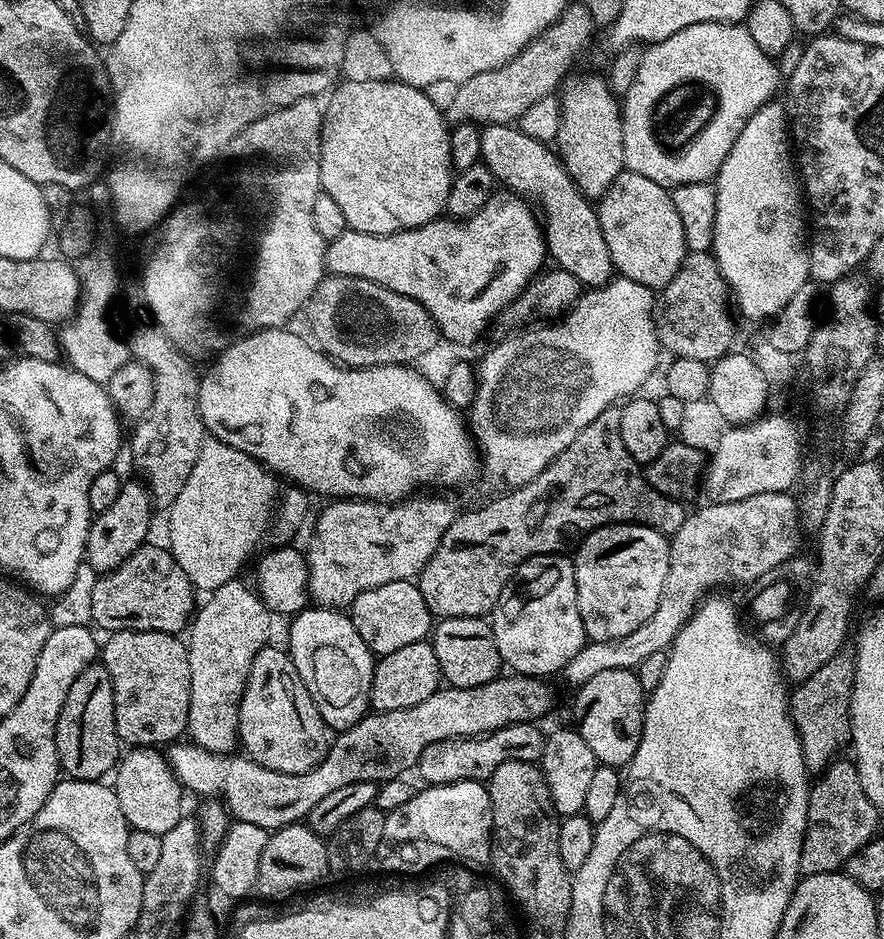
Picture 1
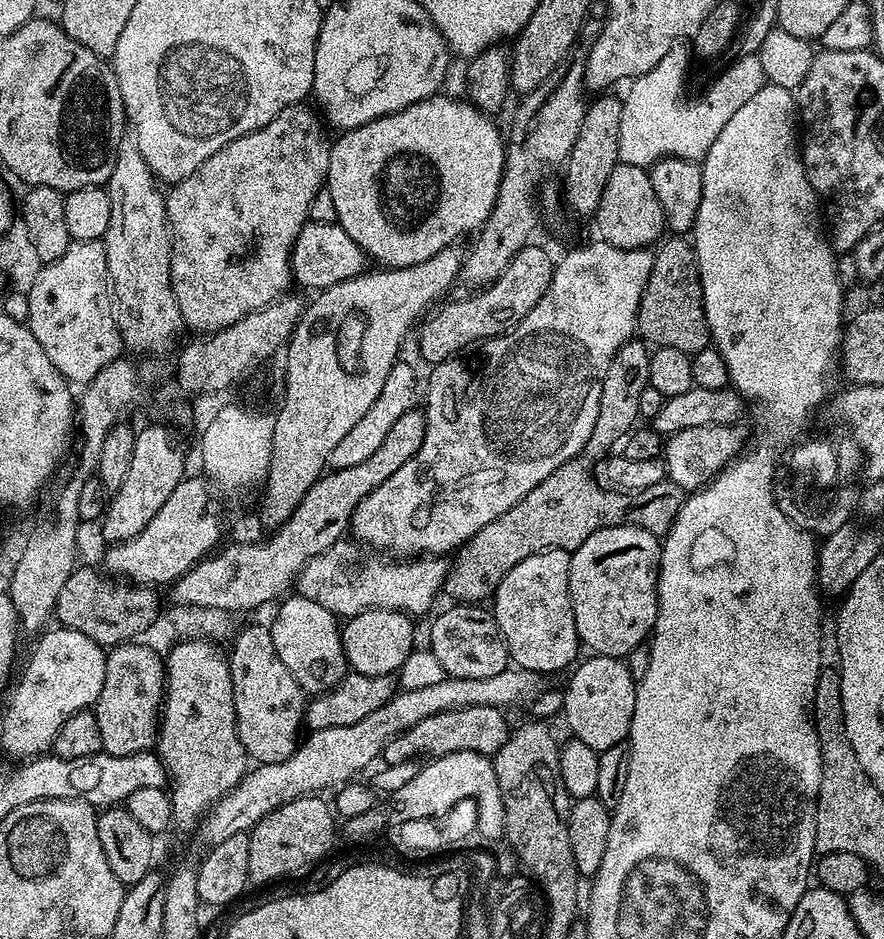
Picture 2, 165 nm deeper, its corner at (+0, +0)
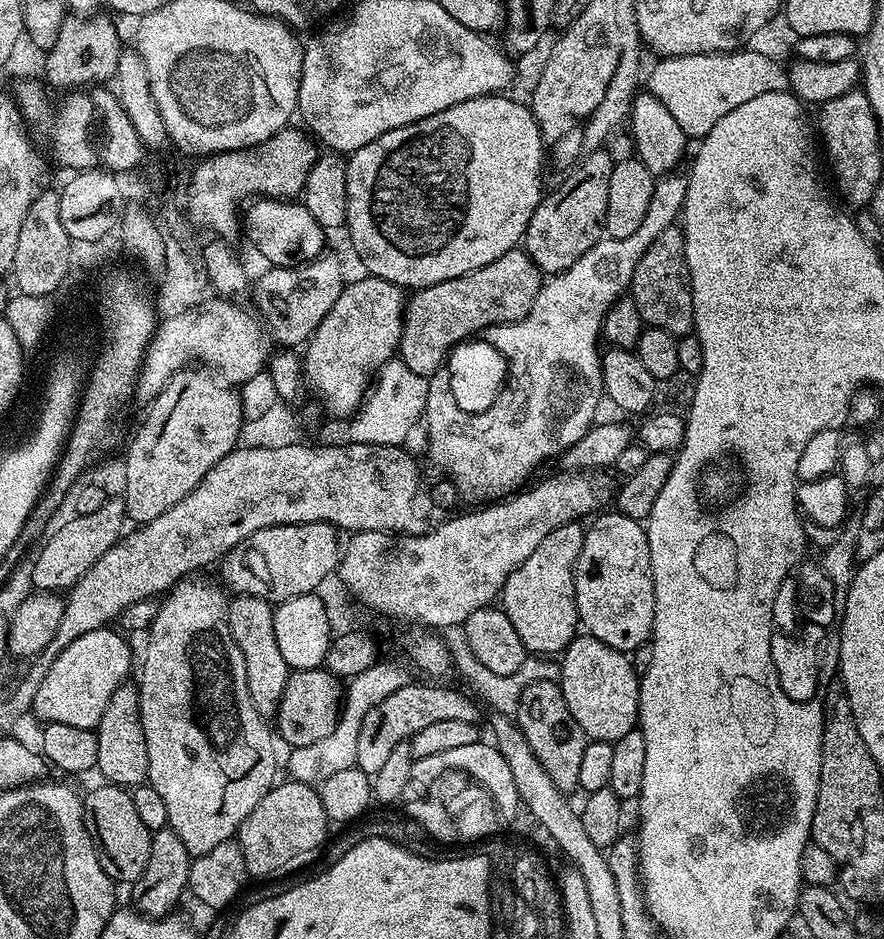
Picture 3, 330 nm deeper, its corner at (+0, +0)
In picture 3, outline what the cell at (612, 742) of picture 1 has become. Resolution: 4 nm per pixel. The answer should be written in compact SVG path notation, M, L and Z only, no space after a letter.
M577 634L558 661L558 683L566 698L566 706L589 741L601 740L613 745L622 734L630 734L637 727L640 676L633 670L631 659L625 653L598 642L598 638L593 636Z

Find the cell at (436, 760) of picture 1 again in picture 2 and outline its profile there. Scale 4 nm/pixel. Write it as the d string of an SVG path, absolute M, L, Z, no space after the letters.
M466 706L458 710L430 714L430 718L422 718L422 722L410 726L410 730L398 734L384 747L383 763L397 764L416 760L420 756L435 758L455 752L477 752L489 758L495 757L496 752L506 746L510 735L508 720L503 715L507 716L494 706Z

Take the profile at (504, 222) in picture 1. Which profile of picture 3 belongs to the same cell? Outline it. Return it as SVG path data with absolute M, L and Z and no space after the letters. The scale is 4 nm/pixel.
M256 198L243 209L242 232L265 256L269 265L277 268L292 268L295 264L306 264L325 251L325 229L314 222L310 210L302 202L288 198Z

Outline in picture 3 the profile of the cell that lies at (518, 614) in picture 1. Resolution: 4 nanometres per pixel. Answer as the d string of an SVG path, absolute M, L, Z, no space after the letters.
M580 522L558 526L558 530L546 534L546 539L536 547L534 554L530 554L530 558L506 578L498 600L518 638L522 638L525 653L555 657L563 653L578 634L576 563L582 554L585 531L585 525Z

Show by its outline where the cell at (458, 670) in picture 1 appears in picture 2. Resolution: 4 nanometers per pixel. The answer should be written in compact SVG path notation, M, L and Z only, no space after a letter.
M457 603L448 608L432 624L429 634L430 651L448 676L458 678L494 678L510 666L508 647L502 630L496 624L496 617L487 607L475 604Z

